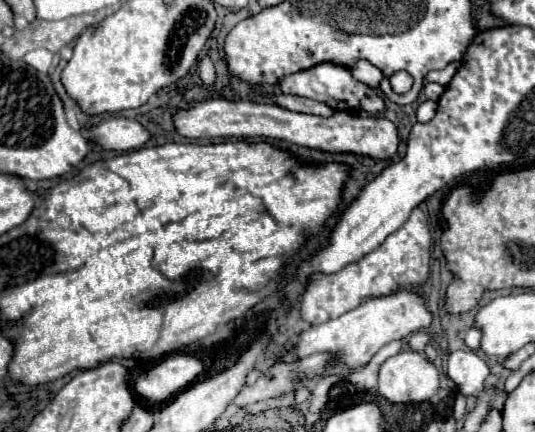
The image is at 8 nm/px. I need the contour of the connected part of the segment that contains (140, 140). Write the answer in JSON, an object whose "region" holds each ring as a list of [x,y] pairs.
{"region":[[[108,118],[90,130],[94,134],[94,144],[102,150],[138,150],[152,138],[150,130],[146,130],[138,120],[130,118]]]}

